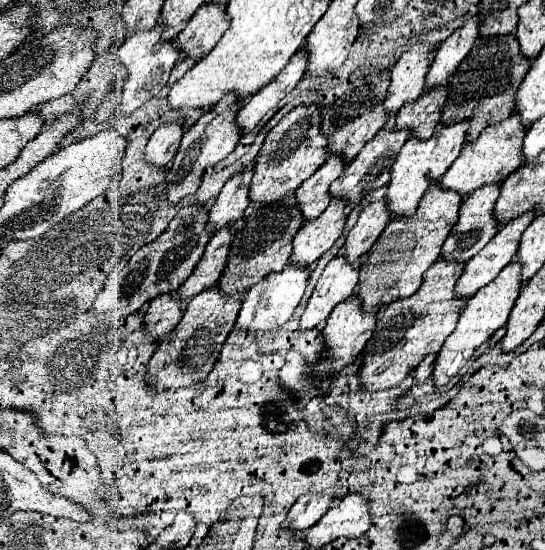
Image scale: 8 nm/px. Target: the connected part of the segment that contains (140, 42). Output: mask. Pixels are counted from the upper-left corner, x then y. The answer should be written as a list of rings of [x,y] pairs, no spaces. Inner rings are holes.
[[[156,25],[154,29],[148,29],[148,31],[140,31],[140,33],[134,33],[126,39],[126,43],[122,43],[120,47],[112,47],[110,53],[114,53],[122,65],[126,65],[128,69],[128,79],[122,83],[122,101],[120,101],[120,115],[130,115],[130,111],[138,109],[140,105],[144,105],[146,101],[150,101],[154,95],[160,93],[160,89],[168,83],[168,77],[170,77],[170,71],[174,69],[176,61],[178,61],[178,55],[180,55],[180,49],[172,43],[172,41],[164,41],[162,47],[158,51],[154,51],[154,45],[158,45],[162,41],[162,31],[164,27],[162,25]]]

